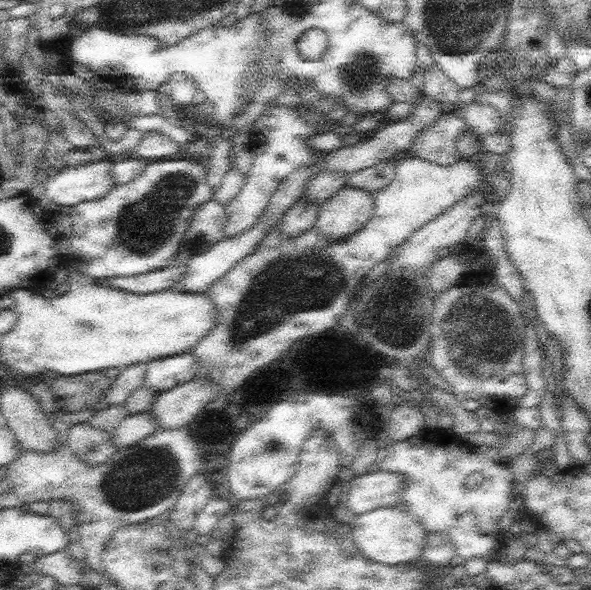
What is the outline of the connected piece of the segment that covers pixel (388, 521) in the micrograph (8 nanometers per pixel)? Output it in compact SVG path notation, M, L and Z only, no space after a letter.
M378 508L374 512L364 512L362 516L354 516L350 534L356 548L370 560L380 562L388 568L404 566L410 562L420 562L422 546L426 544L426 530L414 516L398 510L398 508Z

